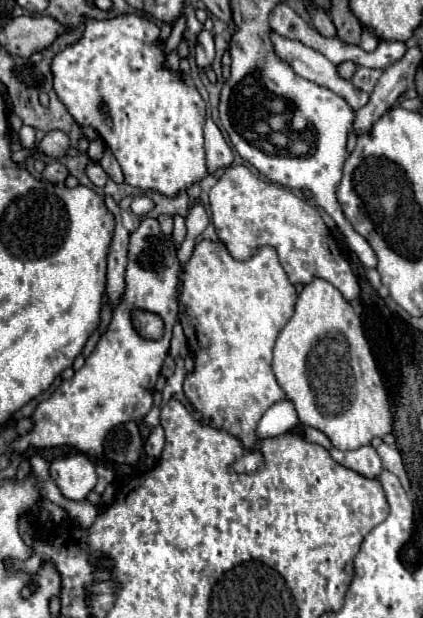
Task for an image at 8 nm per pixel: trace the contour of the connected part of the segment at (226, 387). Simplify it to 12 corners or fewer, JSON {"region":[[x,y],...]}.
{"region":[[199,241],[179,321],[187,401],[265,463],[253,427],[287,399],[273,345],[297,289],[273,247]]}

